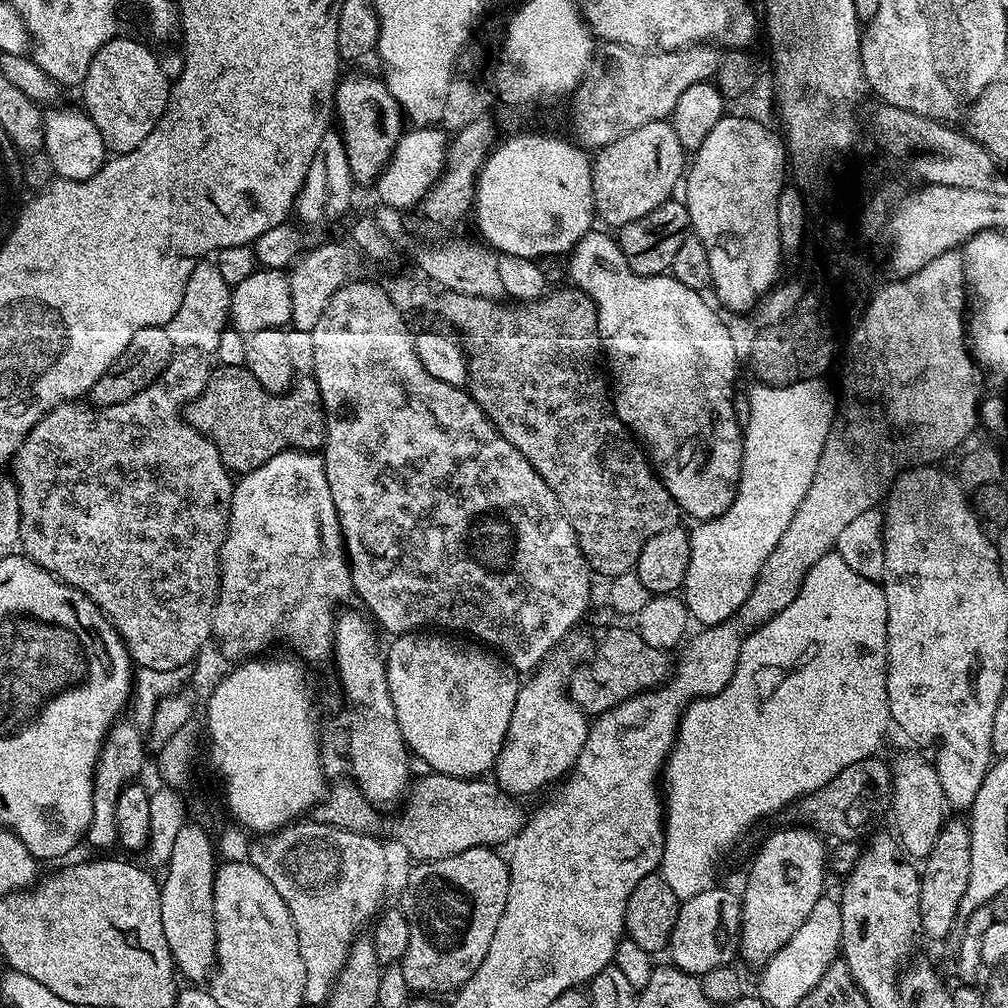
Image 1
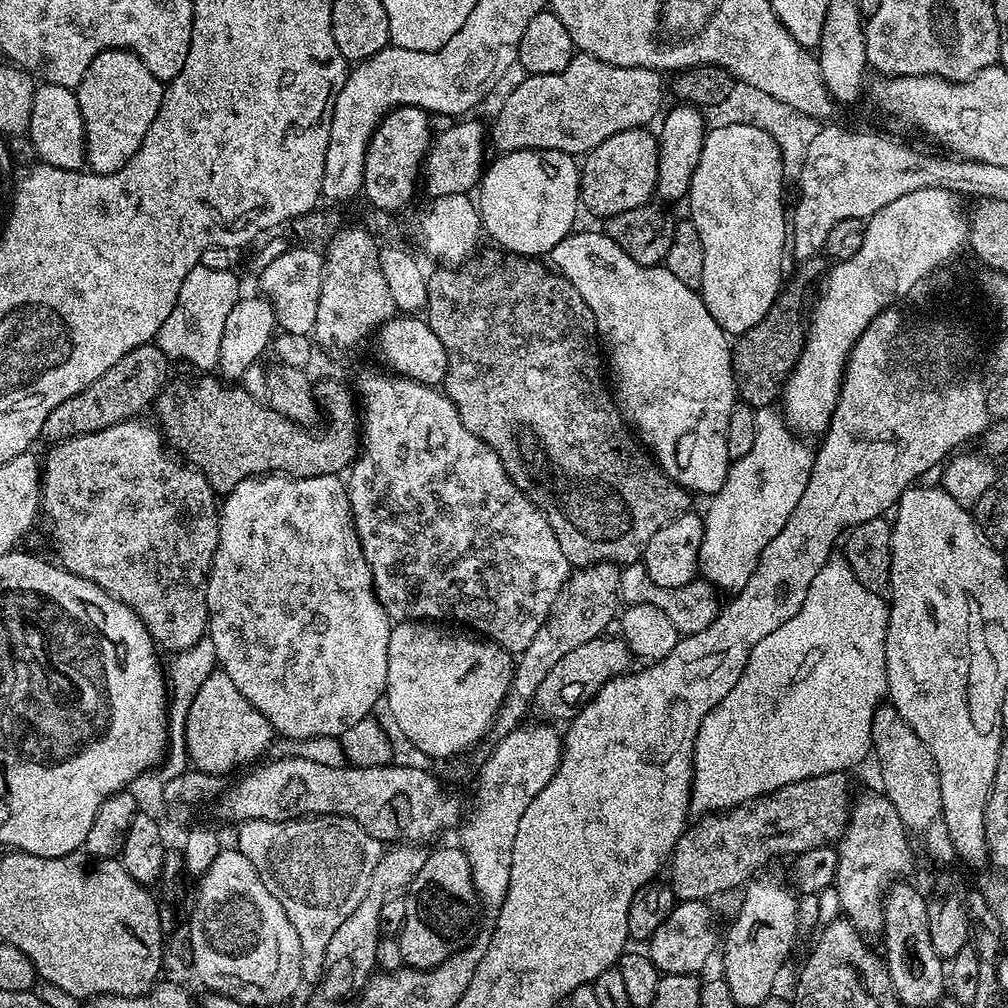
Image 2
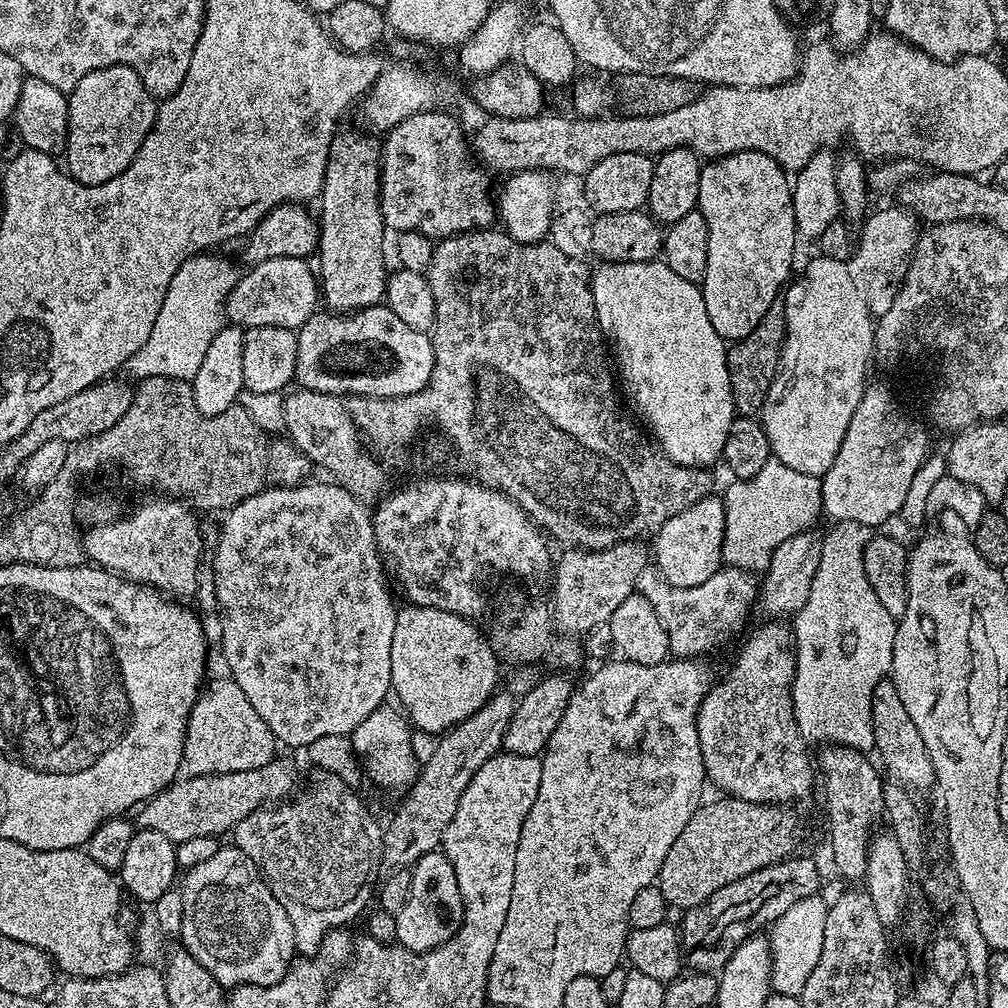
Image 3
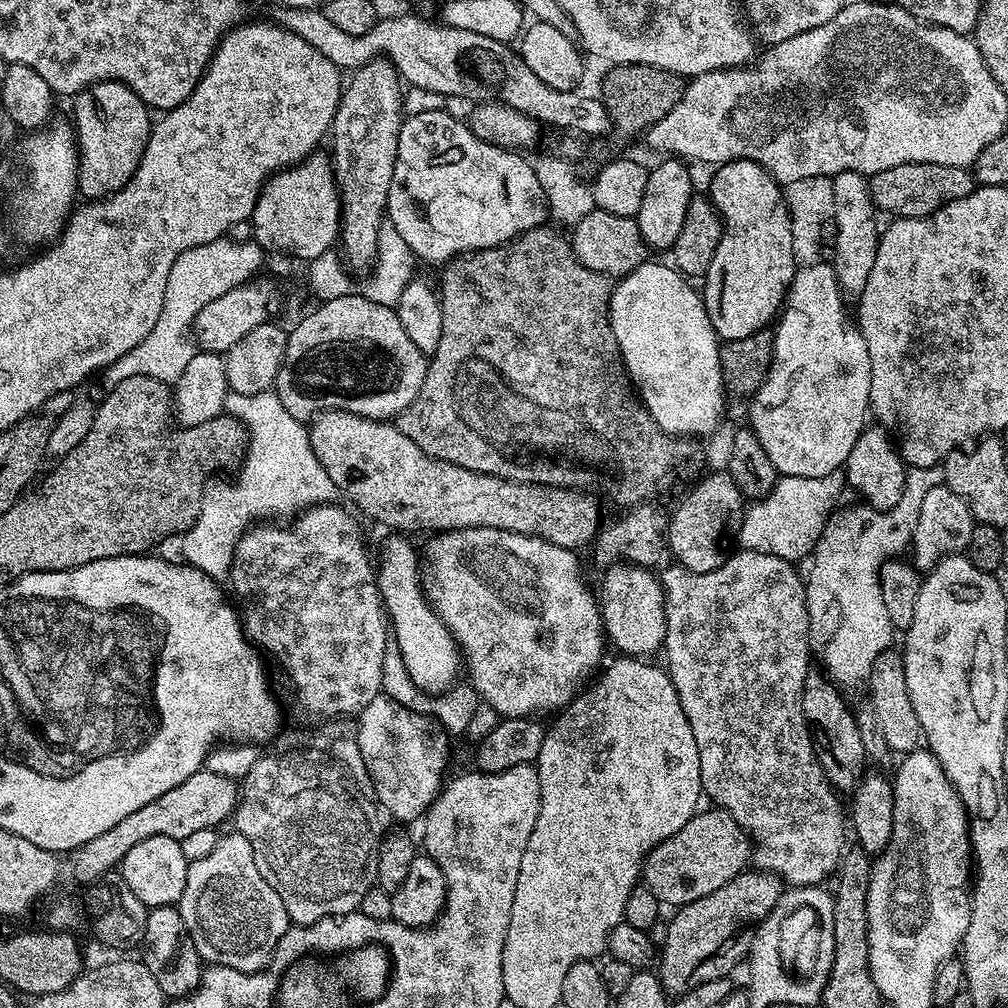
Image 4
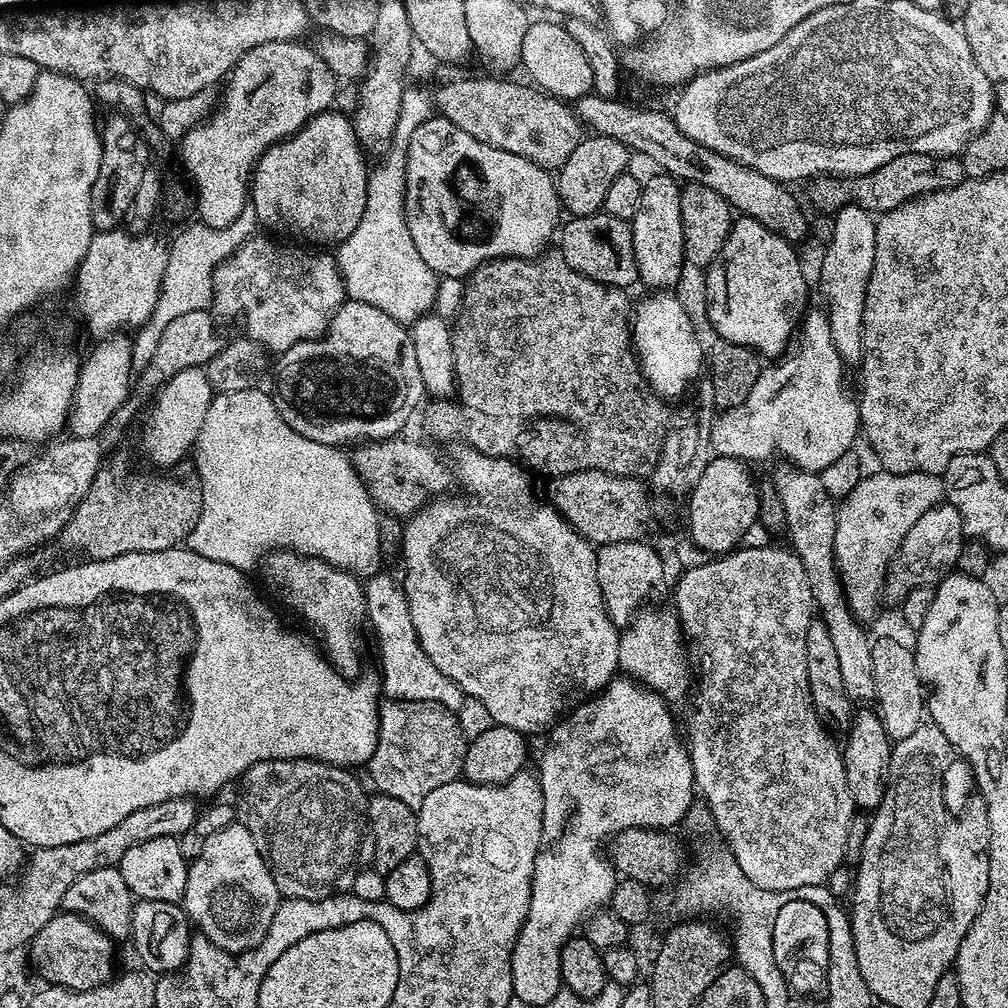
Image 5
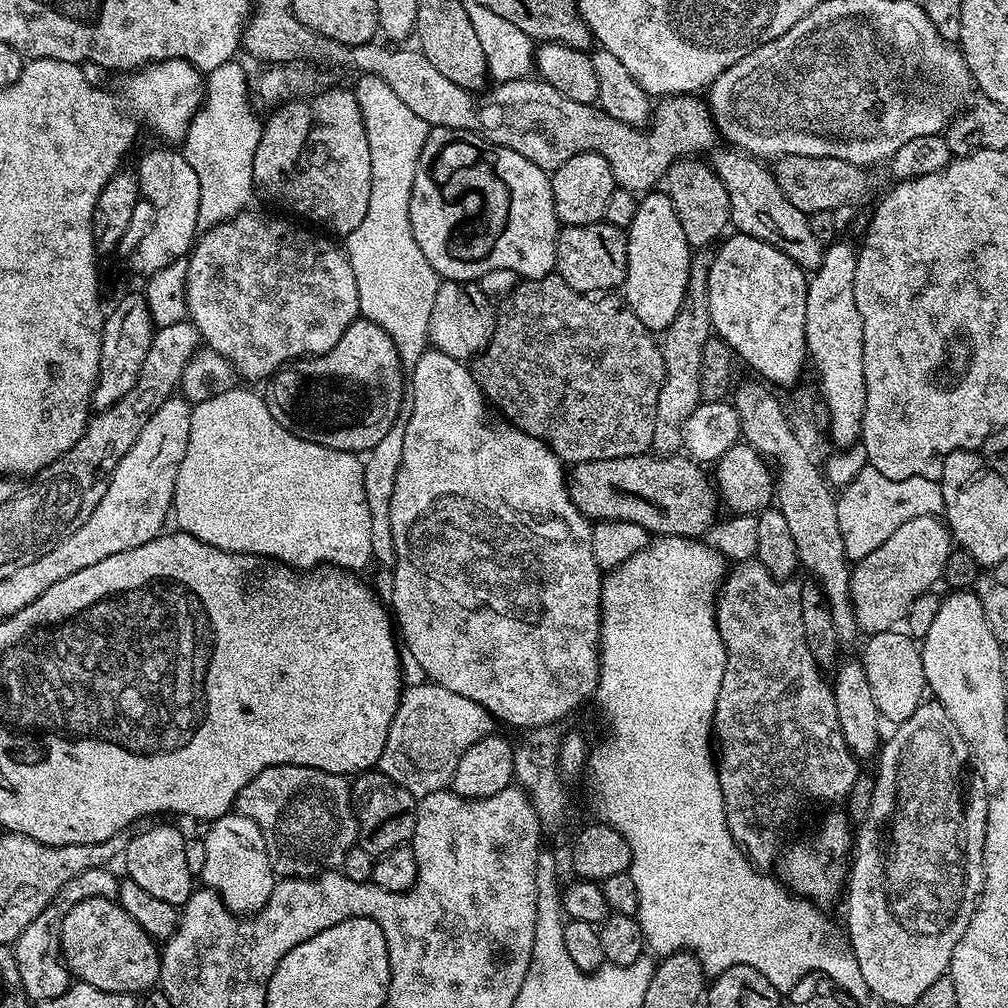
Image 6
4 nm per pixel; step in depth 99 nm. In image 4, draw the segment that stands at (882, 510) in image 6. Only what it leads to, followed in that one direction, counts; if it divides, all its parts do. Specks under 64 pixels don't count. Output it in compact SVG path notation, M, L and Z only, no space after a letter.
M943 467L908 468L902 498L895 506L885 512L867 506L841 507L832 513L816 540L810 557L812 569L806 572L804 585L810 622L808 646L811 655L820 659L819 667L828 679L841 689L863 685L874 658L889 651L894 629L882 602L880 567L909 551L922 501L931 488L943 483Z

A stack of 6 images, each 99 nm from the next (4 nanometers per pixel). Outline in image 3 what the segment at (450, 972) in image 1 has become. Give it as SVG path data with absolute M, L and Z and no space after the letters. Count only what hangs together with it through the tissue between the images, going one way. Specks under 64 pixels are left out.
M442 850L422 854L411 869L410 898L406 898L406 906L396 913L398 934L396 944L411 952L429 952L454 938L464 921L464 903L462 890L458 890L458 878L454 874L454 866L450 866L450 858Z

